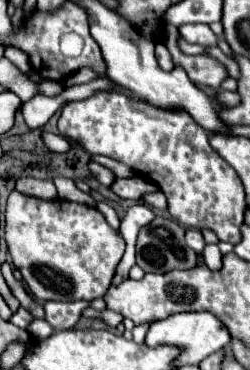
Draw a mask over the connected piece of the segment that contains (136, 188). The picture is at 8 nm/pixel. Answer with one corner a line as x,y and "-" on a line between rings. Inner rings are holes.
129,176
129,178
115,178
115,182
111,184
111,190
121,198
139,200
145,192
155,192
157,184
141,176

